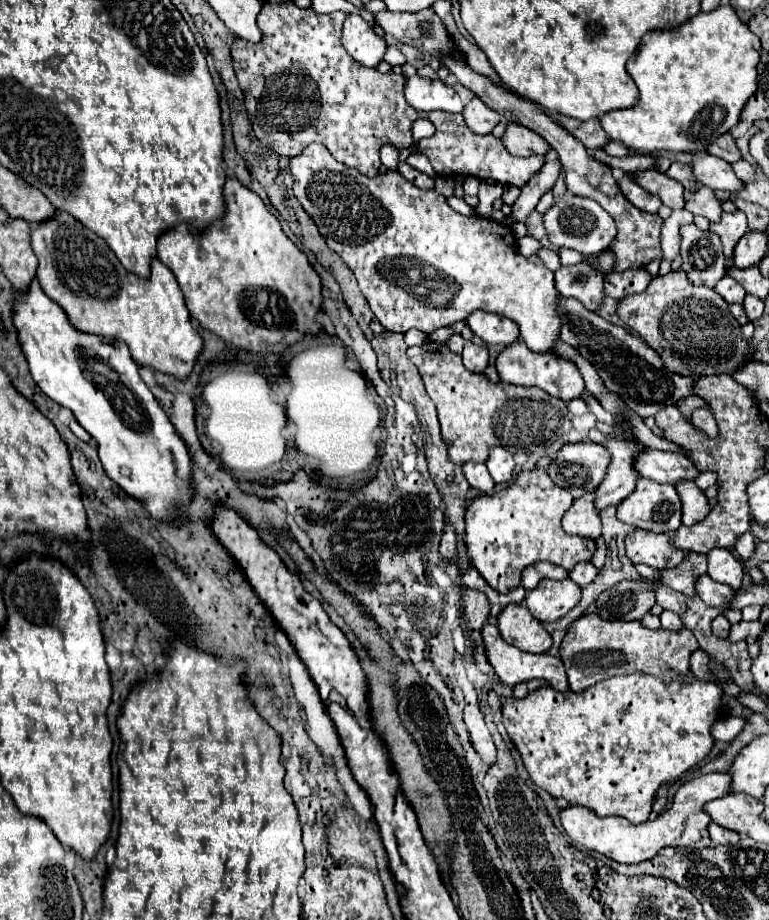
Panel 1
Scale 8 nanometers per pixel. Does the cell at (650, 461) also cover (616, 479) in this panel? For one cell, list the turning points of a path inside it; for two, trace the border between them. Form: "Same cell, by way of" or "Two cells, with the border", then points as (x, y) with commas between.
Two cells, with the border (641, 476), (639, 474), (639, 471), (636, 471), (635, 460), (639, 458), (639, 454), (641, 454), (645, 448)

